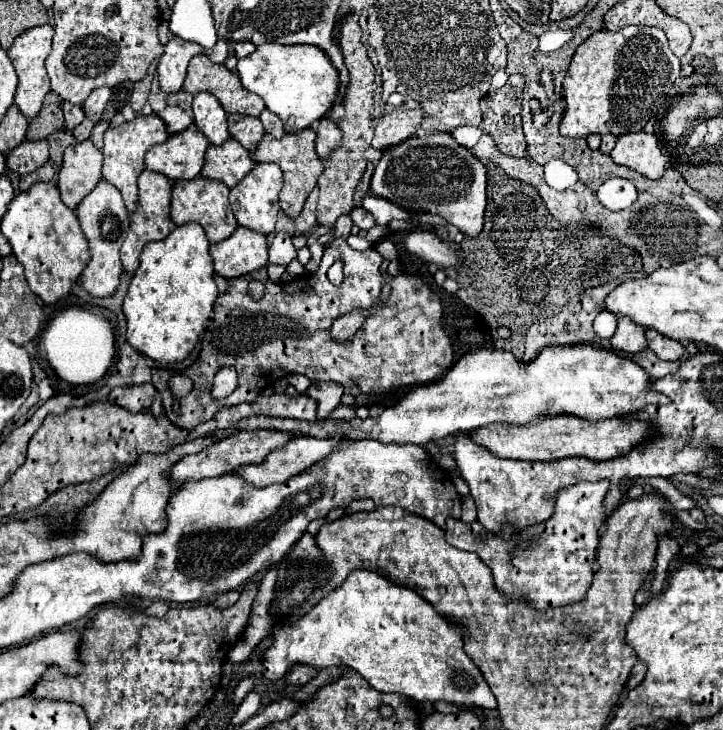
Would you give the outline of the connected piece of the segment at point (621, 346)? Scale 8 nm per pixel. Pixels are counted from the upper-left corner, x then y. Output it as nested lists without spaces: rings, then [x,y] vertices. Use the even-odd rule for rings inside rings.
[[[619,317],[619,325],[615,335],[611,337],[611,347],[615,351],[625,351],[625,353],[639,353],[647,349],[645,341],[645,329],[639,327],[637,323],[631,323],[631,319]]]

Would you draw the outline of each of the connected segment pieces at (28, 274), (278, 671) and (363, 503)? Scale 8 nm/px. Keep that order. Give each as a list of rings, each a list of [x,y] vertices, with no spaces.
[[[51,181],[37,183],[13,197],[1,219],[1,233],[11,243],[17,261],[25,267],[25,279],[31,291],[45,303],[55,303],[67,297],[71,285],[89,261],[87,239],[79,227],[77,215],[73,209],[67,209],[59,197],[57,185]]]
[[[355,569],[351,575],[325,599],[319,601],[305,617],[293,623],[279,623],[273,627],[273,645],[263,655],[265,677],[277,681],[297,663],[323,669],[329,665],[347,665],[355,669],[373,689],[381,693],[399,693],[415,701],[447,701],[455,705],[473,705],[481,709],[495,709],[497,699],[491,693],[483,673],[463,649],[463,627],[447,623],[435,607],[407,587],[393,585],[383,575]]]
[[[355,499],[347,509],[345,509],[345,515],[349,513],[357,513],[357,511],[371,511],[375,505],[371,499]]]

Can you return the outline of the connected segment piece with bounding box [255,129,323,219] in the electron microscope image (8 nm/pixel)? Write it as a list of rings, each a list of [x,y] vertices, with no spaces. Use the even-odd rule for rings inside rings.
[[[303,129],[303,131],[297,131],[293,135],[283,135],[281,139],[275,139],[275,137],[271,139],[271,135],[265,133],[257,151],[255,151],[255,161],[257,163],[261,163],[261,161],[277,163],[283,169],[283,189],[279,193],[279,203],[281,203],[281,209],[291,219],[295,219],[301,213],[307,195],[317,185],[319,175],[323,173],[323,165],[315,153],[315,131]]]

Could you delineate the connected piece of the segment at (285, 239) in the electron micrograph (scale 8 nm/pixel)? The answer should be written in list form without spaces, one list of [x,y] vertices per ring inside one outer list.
[[[277,233],[269,247],[269,263],[271,265],[289,265],[297,257],[297,249],[291,243],[287,233]]]

